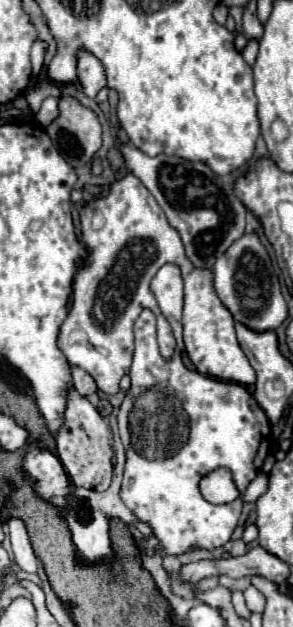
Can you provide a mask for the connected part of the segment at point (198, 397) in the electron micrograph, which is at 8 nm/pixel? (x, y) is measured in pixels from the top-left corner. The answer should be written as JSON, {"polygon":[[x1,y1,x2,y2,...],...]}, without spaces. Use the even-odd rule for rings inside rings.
{"polygon":[[166,263,154,275,150,289,174,331,178,347,172,361,166,363,160,357,156,343,156,317,152,311,144,309,134,323,136,349,130,369,132,387,128,389,118,413,120,437,126,447,126,469,120,497,140,521,152,527,154,535,138,541,148,553,156,549,160,555,178,555,190,549,216,549,230,541,242,513,242,495,268,455,270,421,246,387,206,377,184,367,180,269],[216,467,228,467,240,491,240,499,226,507,210,505,198,491,200,477]]}

